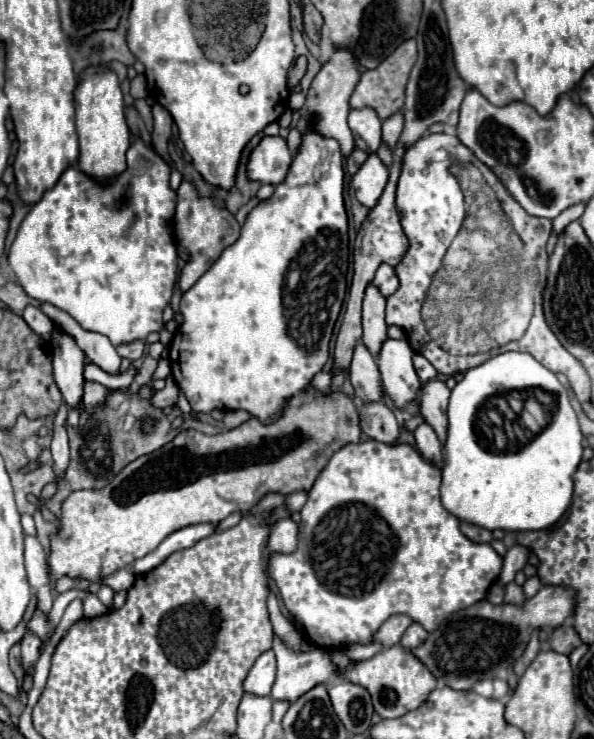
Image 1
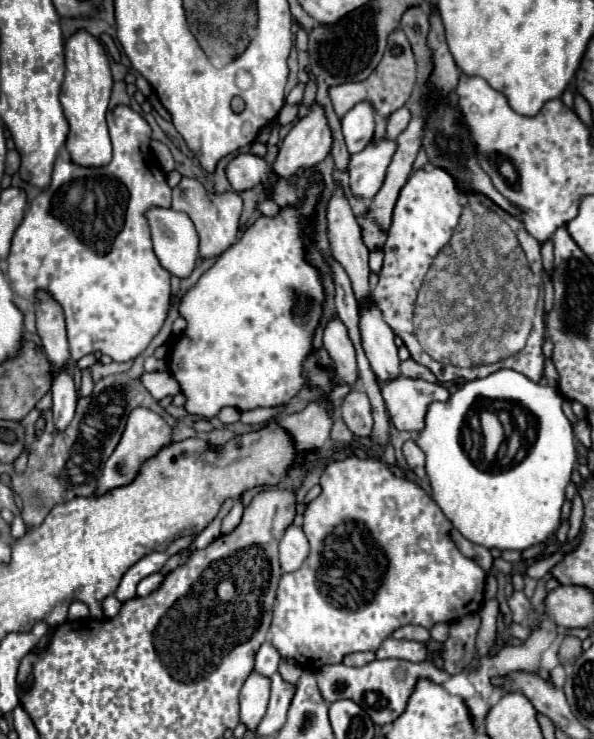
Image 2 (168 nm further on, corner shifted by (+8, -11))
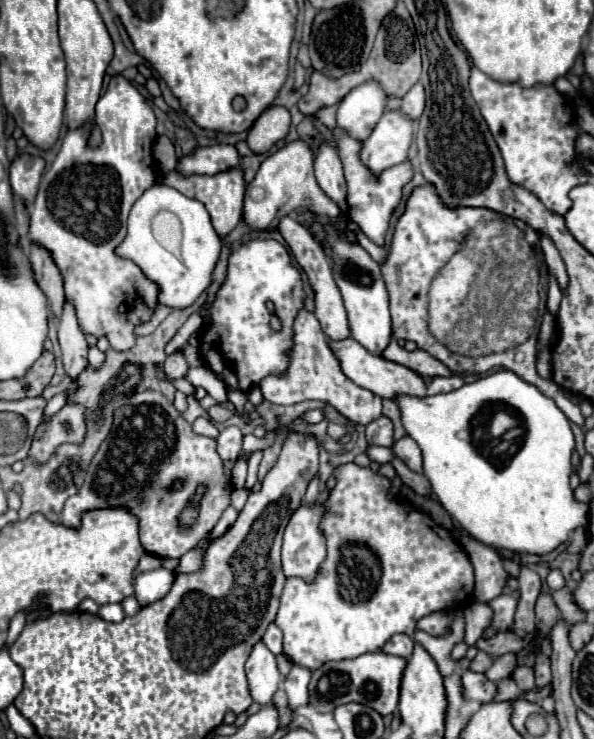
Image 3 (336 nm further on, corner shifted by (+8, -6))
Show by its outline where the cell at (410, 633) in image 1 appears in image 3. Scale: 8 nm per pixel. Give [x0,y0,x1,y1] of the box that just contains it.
[382,634,414,658]

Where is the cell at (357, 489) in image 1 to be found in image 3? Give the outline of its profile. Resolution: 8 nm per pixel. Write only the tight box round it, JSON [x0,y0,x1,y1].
[274,462,474,670]

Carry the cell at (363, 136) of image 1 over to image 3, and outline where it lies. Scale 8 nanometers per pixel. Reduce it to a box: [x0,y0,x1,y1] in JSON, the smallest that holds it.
[338,80,386,142]

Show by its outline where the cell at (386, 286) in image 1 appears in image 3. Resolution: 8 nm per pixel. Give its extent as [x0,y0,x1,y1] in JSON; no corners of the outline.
[334,128,412,248]

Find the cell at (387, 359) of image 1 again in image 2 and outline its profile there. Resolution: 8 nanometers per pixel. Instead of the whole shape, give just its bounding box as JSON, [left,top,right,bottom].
[358,297,400,381]

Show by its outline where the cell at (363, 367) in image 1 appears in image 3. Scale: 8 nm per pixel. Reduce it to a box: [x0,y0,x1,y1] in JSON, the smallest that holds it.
[278,216,350,340]

